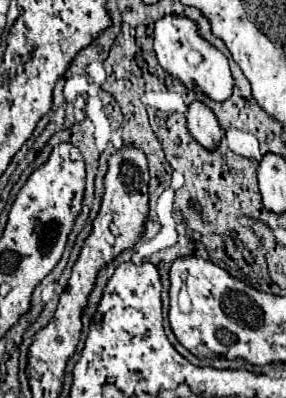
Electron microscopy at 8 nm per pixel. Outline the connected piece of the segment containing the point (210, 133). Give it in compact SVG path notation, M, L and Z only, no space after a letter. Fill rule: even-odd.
M193 102L189 106L187 122L189 122L189 132L203 148L217 150L217 146L223 138L223 130L221 130L215 114L203 102Z

